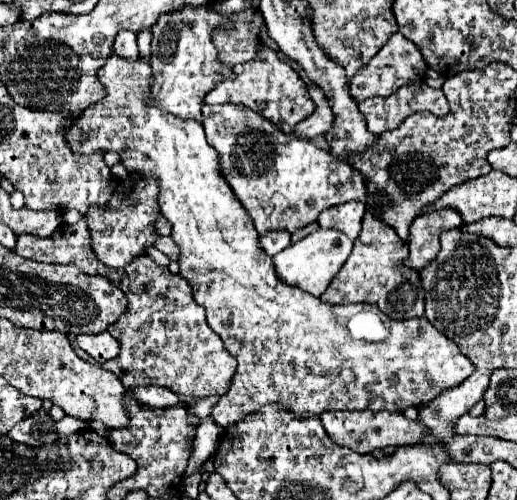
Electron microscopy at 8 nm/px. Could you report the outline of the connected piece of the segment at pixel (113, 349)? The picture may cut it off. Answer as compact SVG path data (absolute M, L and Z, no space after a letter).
M108 332L102 334L80 334L76 336L76 344L90 354L98 364L104 364L106 360L112 360L118 356L120 352L120 344L114 336L110 336Z

